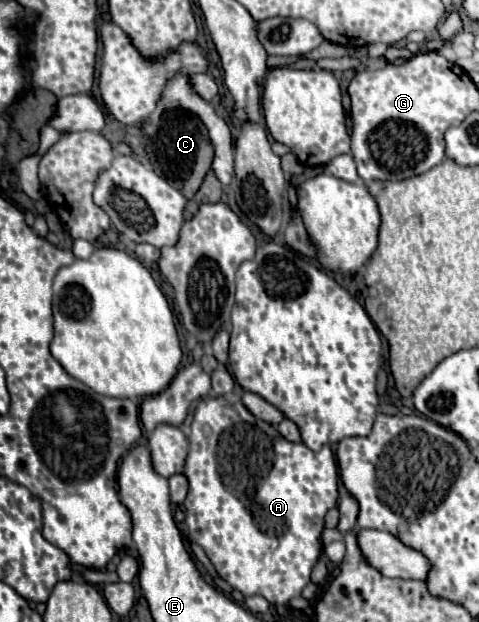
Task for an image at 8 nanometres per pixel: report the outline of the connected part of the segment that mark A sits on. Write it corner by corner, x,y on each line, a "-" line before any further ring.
209,397
199,401
199,405
195,407
193,413
193,421
191,421
191,433
189,433
189,453
185,459
185,477
189,481
189,491
187,491
187,499
183,501
183,509
185,509
185,525
189,531
189,537
205,551
205,555
209,557
209,561
213,563
217,575
221,579
225,579
233,589
241,591
243,595
263,595
269,603
287,603
293,597
301,595
301,589
311,581
311,569
319,559
321,553
321,533
323,533
323,517
325,513
337,505
337,465
335,465
335,457
329,445
325,445
321,451
311,451
309,447
305,447
303,443
289,443
287,439
283,439
279,435
279,431
275,429
275,425
265,423
261,419
257,419
255,415
251,415
247,411
247,407
237,401
237,403
229,403
223,397

